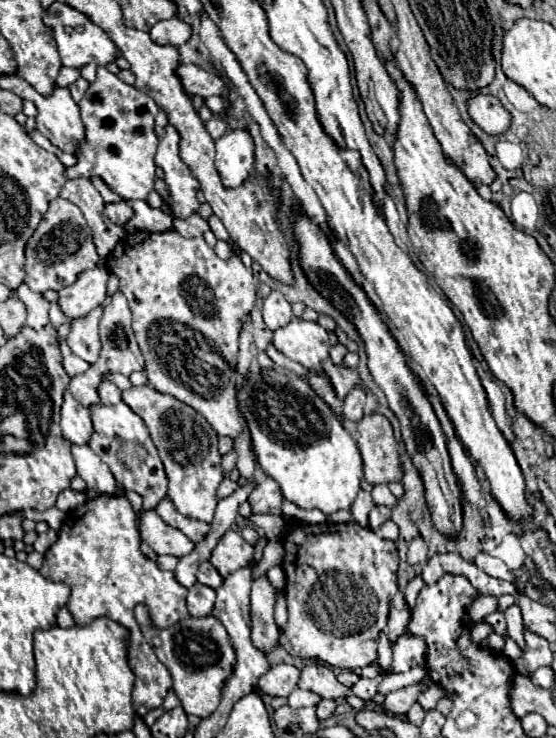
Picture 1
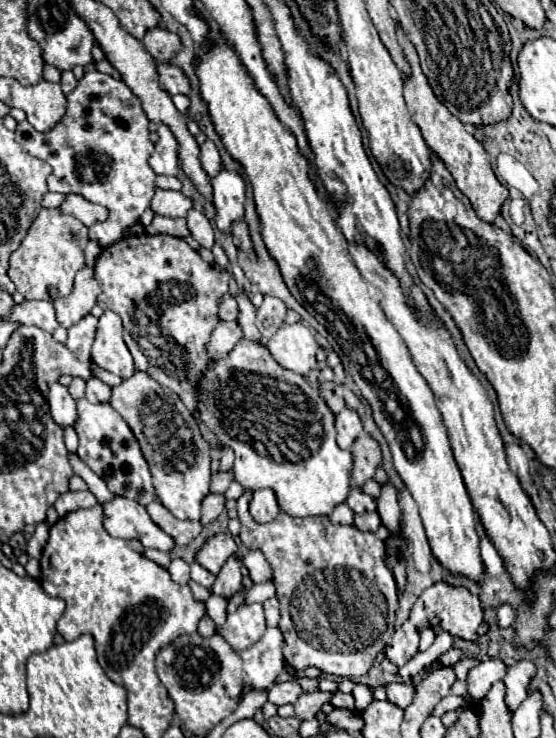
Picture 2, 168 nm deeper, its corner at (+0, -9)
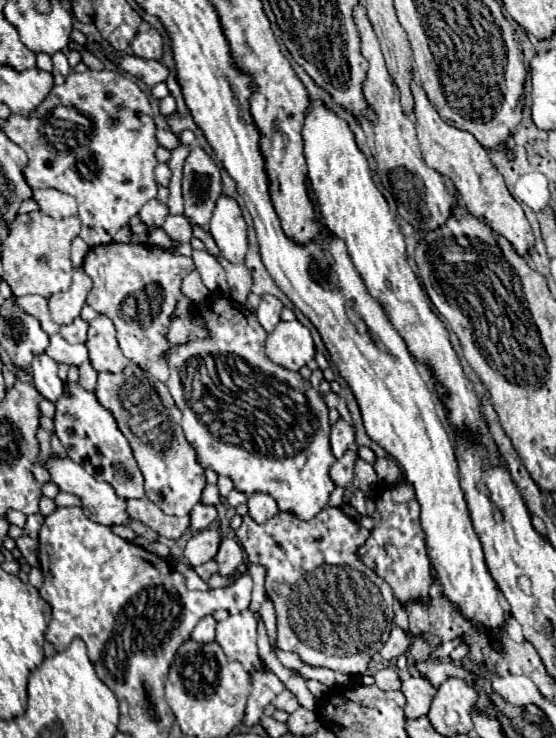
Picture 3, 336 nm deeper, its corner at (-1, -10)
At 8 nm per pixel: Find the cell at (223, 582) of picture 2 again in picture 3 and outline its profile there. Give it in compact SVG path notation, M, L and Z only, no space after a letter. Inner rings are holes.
M222 539L220 551L216 555L216 563L218 563L218 573L222 577L230 577L238 565L242 563L242 549L234 539Z

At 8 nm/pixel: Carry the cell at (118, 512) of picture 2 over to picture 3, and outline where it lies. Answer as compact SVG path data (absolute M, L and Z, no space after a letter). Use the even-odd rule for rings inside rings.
M52 457L52 461L48 463L48 471L52 475L52 481L60 487L60 491L64 493L72 493L78 495L82 499L82 509L88 515L88 519L112 527L112 525L128 525L132 521L132 517L126 511L126 499L120 499L116 495L116 491L112 489L110 483L104 481L96 481L92 475L88 475L88 471L84 471L78 463L72 463L72 459L58 459Z

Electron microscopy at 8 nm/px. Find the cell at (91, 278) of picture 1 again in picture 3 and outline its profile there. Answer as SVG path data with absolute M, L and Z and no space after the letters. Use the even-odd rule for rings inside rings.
M76 267L70 289L64 293L56 293L48 299L48 309L52 319L58 325L70 325L86 305L90 289L92 289L92 279L84 273L82 267Z

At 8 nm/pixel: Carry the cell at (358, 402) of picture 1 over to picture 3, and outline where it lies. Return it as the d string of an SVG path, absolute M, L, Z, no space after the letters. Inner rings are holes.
M338 419L332 425L332 435L330 435L330 445L332 445L332 453L336 455L336 459L340 459L340 455L344 455L344 451L348 451L350 445L354 445L354 427L350 423L346 423L344 419Z

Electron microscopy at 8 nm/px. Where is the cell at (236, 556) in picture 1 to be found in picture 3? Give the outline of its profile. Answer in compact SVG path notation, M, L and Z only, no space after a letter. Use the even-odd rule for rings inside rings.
M204 529L200 531L198 535L194 535L188 543L186 543L186 559L198 567L202 563L208 563L216 557L218 549L220 549L220 543L222 543L222 535L220 531L216 529Z

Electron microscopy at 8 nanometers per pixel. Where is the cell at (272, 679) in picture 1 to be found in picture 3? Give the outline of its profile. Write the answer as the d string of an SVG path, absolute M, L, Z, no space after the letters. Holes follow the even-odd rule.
M282 691L280 695L276 695L276 699L272 701L272 705L276 707L276 709L282 709L282 711L286 711L286 713L292 713L292 711L296 711L298 707L300 707L300 703L298 703L298 699L296 699L296 695L292 693L292 691Z

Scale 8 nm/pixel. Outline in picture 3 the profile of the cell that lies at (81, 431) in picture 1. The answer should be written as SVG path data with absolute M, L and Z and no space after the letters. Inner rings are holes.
M38 355L32 361L32 375L38 393L56 405L64 395L64 381L58 377L58 363L48 355Z

